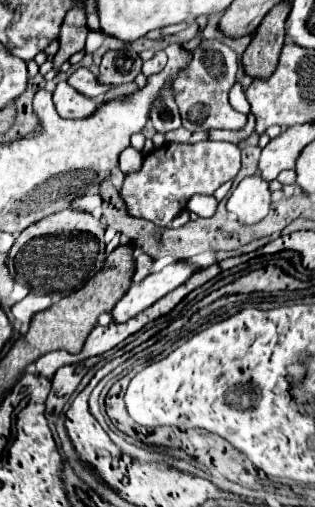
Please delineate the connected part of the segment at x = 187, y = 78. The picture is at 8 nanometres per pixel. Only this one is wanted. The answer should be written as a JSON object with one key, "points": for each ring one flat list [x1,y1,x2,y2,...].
{"points":[[202,40,192,50,190,66,178,72,178,78,174,78,172,82,172,94,180,110,182,126,186,130,190,132,212,128,238,130,246,124,246,114,236,112,228,102,228,92,236,82,236,70,238,70,238,56,220,40]]}

